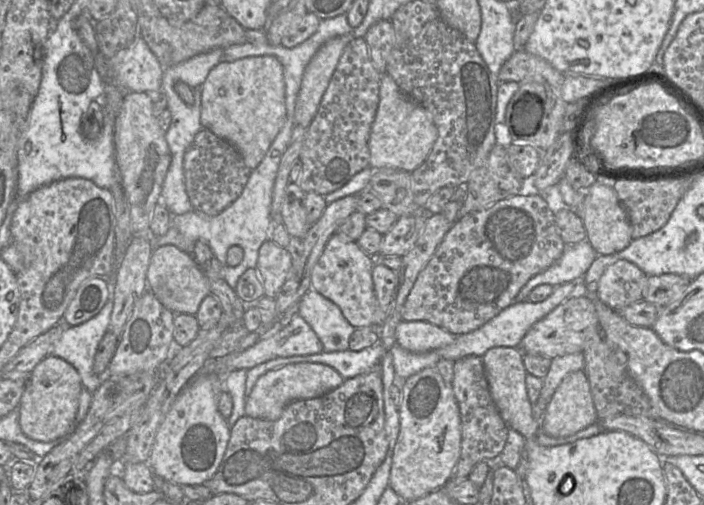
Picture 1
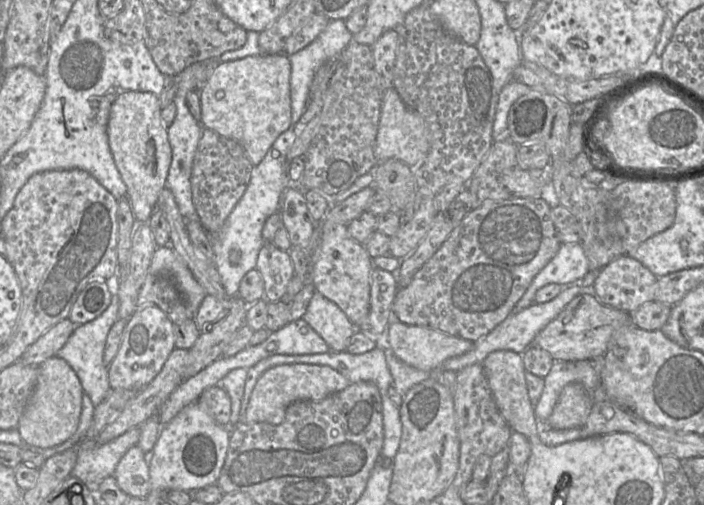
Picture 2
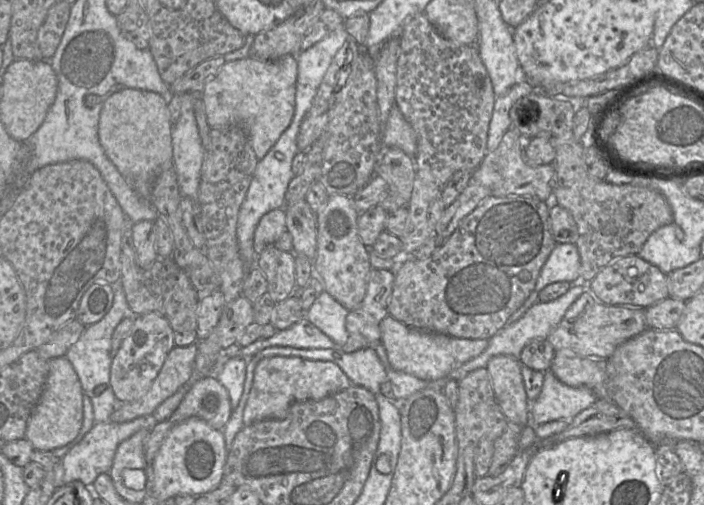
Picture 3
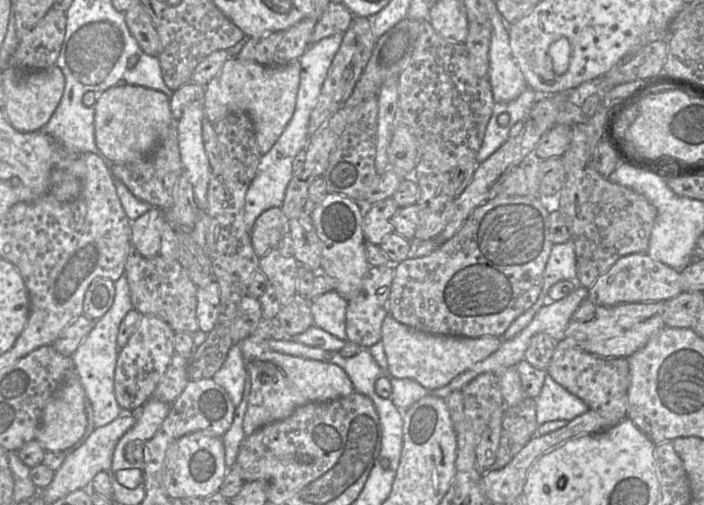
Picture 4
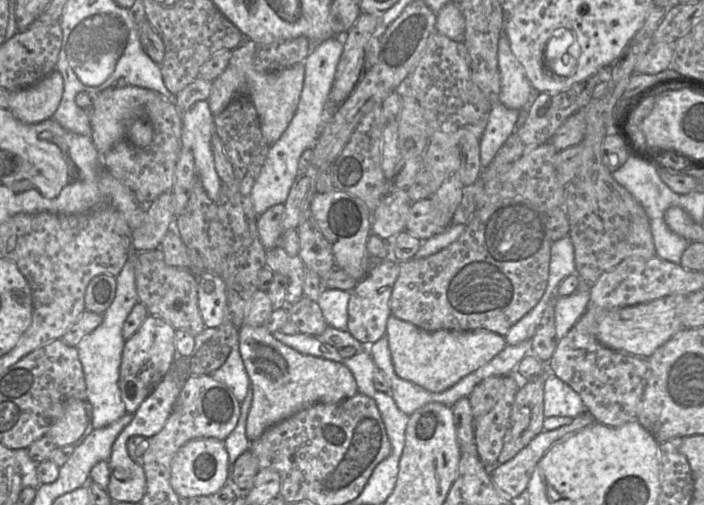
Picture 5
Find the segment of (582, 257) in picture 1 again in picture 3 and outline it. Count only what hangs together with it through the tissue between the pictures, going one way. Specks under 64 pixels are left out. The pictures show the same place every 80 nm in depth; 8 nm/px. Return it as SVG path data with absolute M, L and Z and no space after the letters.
M557 243L543 265L536 285L523 305L506 321L510 326L519 320L535 303L539 301L539 292L555 282L579 282L580 256L575 244Z

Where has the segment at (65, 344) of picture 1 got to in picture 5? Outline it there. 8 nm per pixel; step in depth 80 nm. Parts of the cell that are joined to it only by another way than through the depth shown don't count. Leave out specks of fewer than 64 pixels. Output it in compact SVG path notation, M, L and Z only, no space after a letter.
M127 260L116 277L116 281L116 295L110 307L103 314L102 323L77 345L86 382L87 400L93 408L94 429L106 427L127 413L121 398L119 377L122 353L126 342L122 335L123 325L134 306L139 302L132 260Z

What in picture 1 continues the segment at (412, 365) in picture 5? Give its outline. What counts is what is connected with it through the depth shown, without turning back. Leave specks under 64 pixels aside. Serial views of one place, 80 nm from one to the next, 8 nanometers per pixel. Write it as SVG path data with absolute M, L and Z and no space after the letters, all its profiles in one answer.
M401 321L396 327L396 344L414 353L424 353L452 344L458 335L422 321Z

